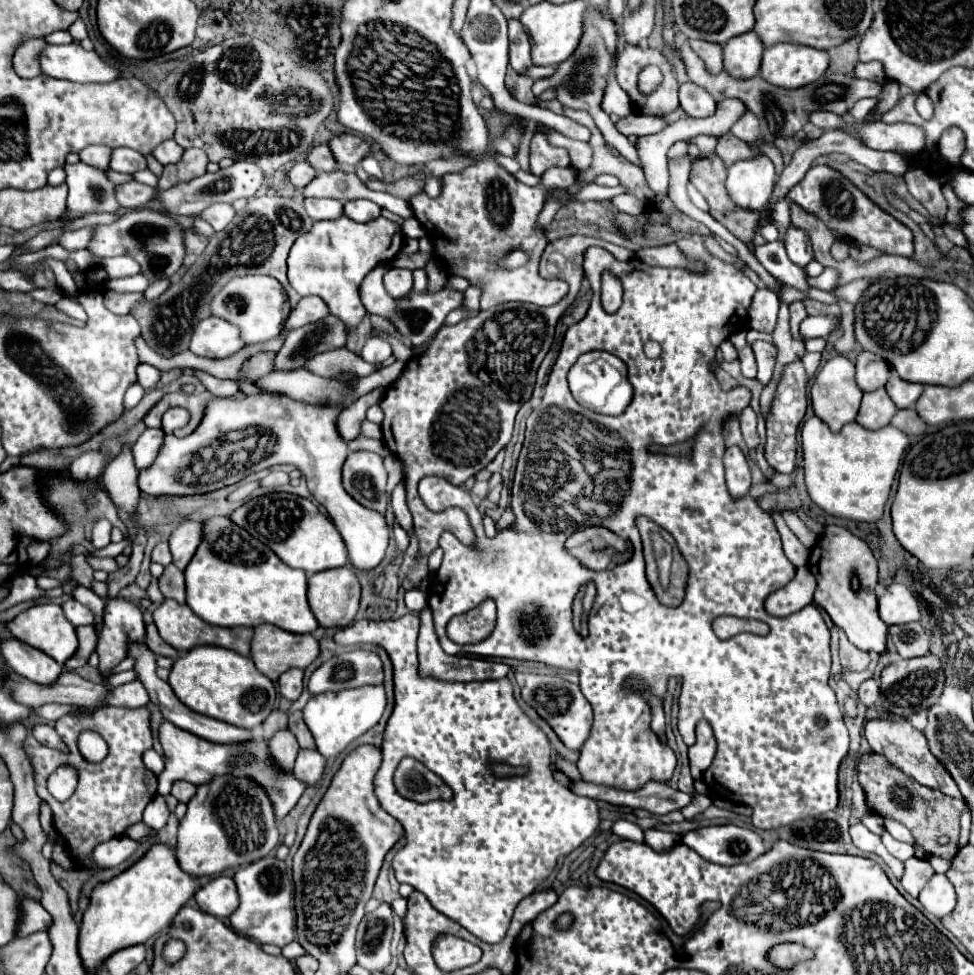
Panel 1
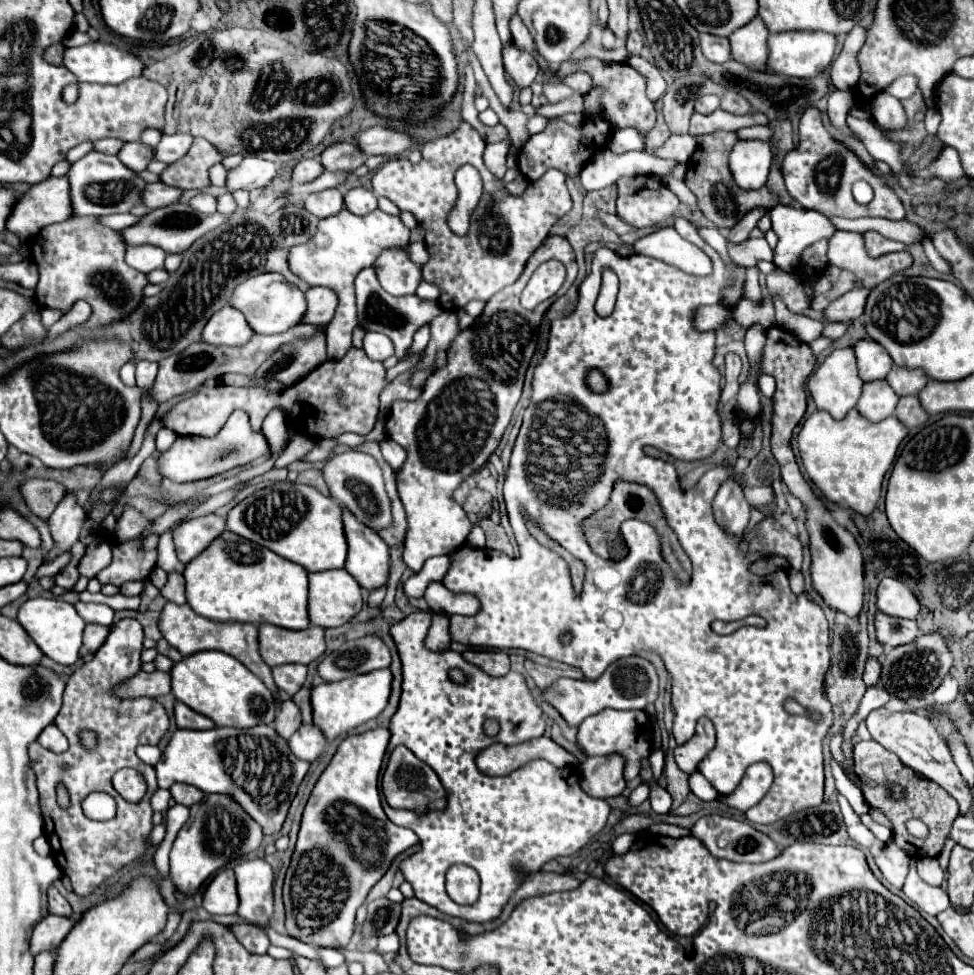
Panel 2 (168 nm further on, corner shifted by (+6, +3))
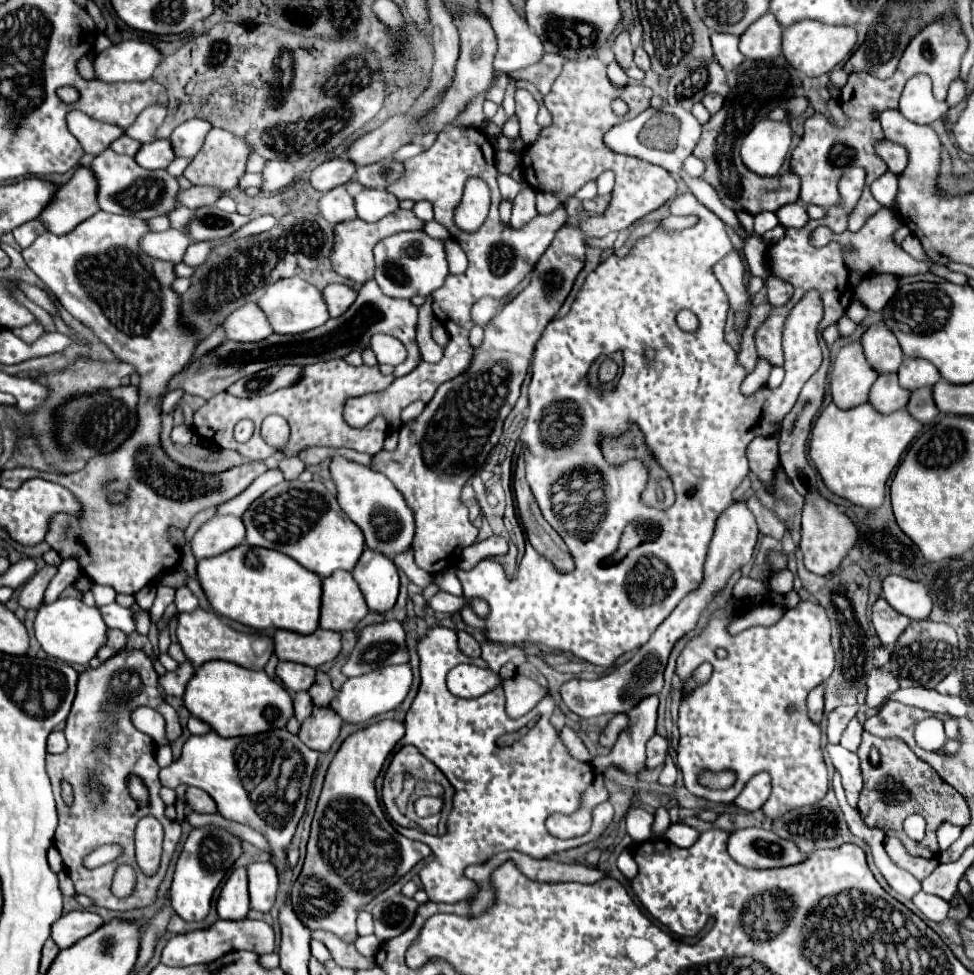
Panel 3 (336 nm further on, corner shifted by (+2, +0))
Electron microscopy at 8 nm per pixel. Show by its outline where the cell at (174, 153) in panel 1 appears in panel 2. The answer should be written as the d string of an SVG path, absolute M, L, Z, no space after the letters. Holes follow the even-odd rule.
M176 132L176 134L162 134L160 144L156 146L156 160L172 164L176 160L180 160L192 146L194 136L186 134L186 132Z

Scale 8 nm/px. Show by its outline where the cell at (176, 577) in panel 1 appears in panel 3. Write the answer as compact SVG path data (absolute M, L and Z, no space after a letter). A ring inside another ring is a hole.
M180 587L176 589L176 609L182 613L182 611L194 611L198 609L198 597L188 589L188 587Z

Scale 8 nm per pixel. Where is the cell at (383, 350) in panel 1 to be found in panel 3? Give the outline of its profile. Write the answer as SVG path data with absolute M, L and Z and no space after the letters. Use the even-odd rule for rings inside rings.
M374 335L372 341L370 341L370 347L376 353L378 363L398 365L398 363L402 363L406 359L404 345L392 335Z

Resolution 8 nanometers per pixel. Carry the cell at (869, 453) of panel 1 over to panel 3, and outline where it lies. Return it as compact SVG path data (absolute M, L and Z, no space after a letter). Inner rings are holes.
M830 403L812 427L808 455L818 469L824 485L832 493L848 499L862 509L872 511L882 505L888 475L894 471L900 455L920 431L920 427L922 423L918 423L904 409L882 415L874 411L870 403L858 405L850 411L842 411L834 403Z

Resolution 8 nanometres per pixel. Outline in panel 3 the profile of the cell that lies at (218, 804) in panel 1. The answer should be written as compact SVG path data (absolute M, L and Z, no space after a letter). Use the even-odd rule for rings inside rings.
M210 825L192 829L176 861L176 871L170 887L174 911L186 921L202 921L210 911L210 899L214 895L214 889L220 885L220 881L240 855L242 839L238 835L232 835L228 829Z

